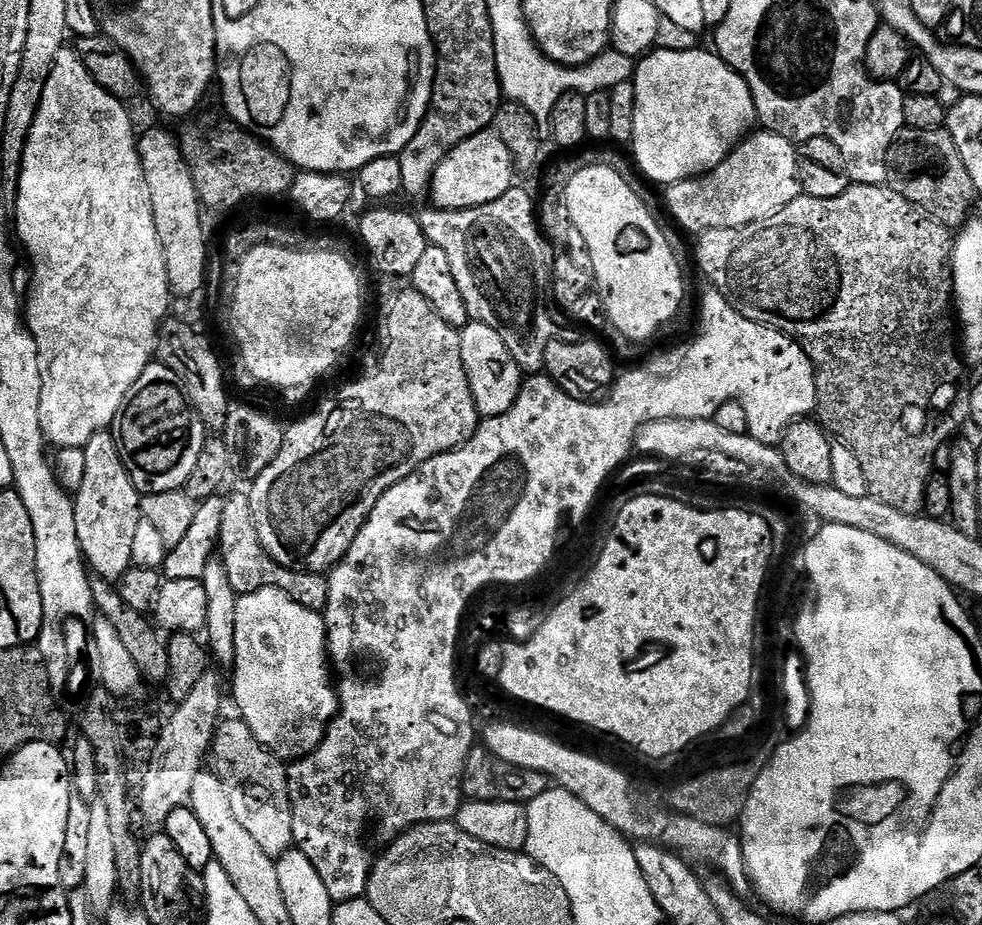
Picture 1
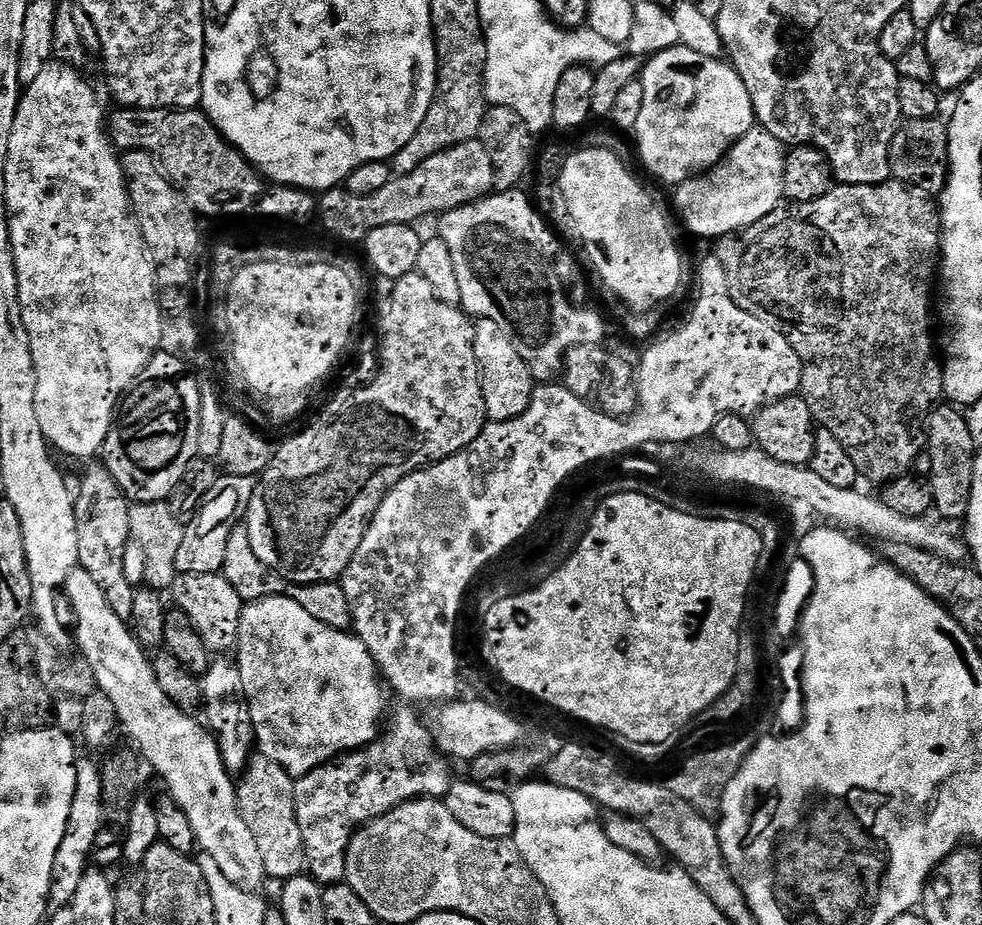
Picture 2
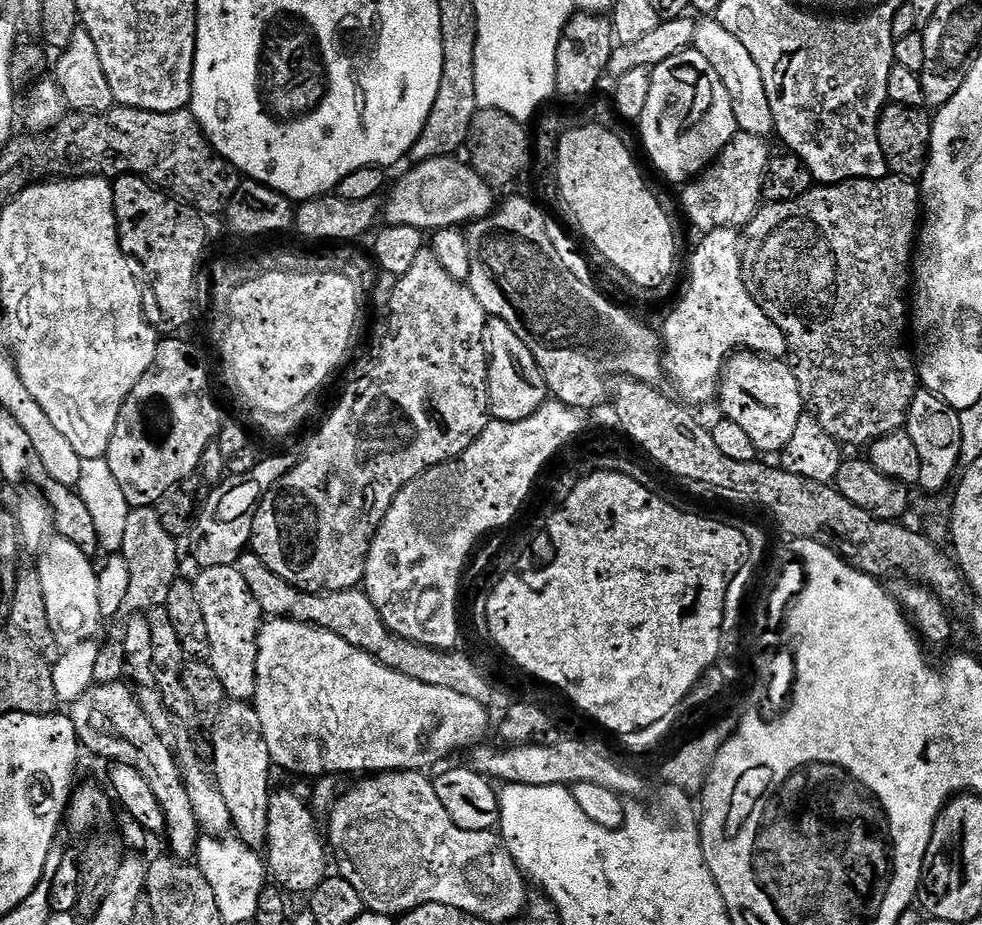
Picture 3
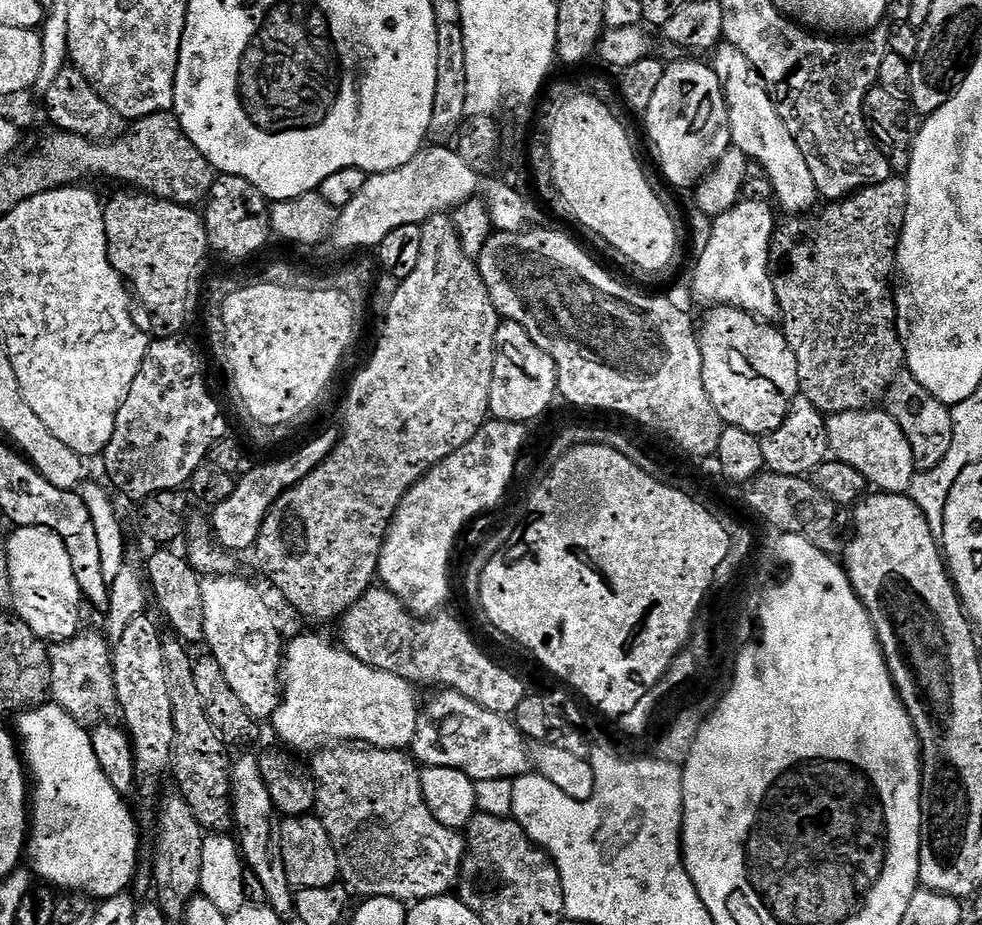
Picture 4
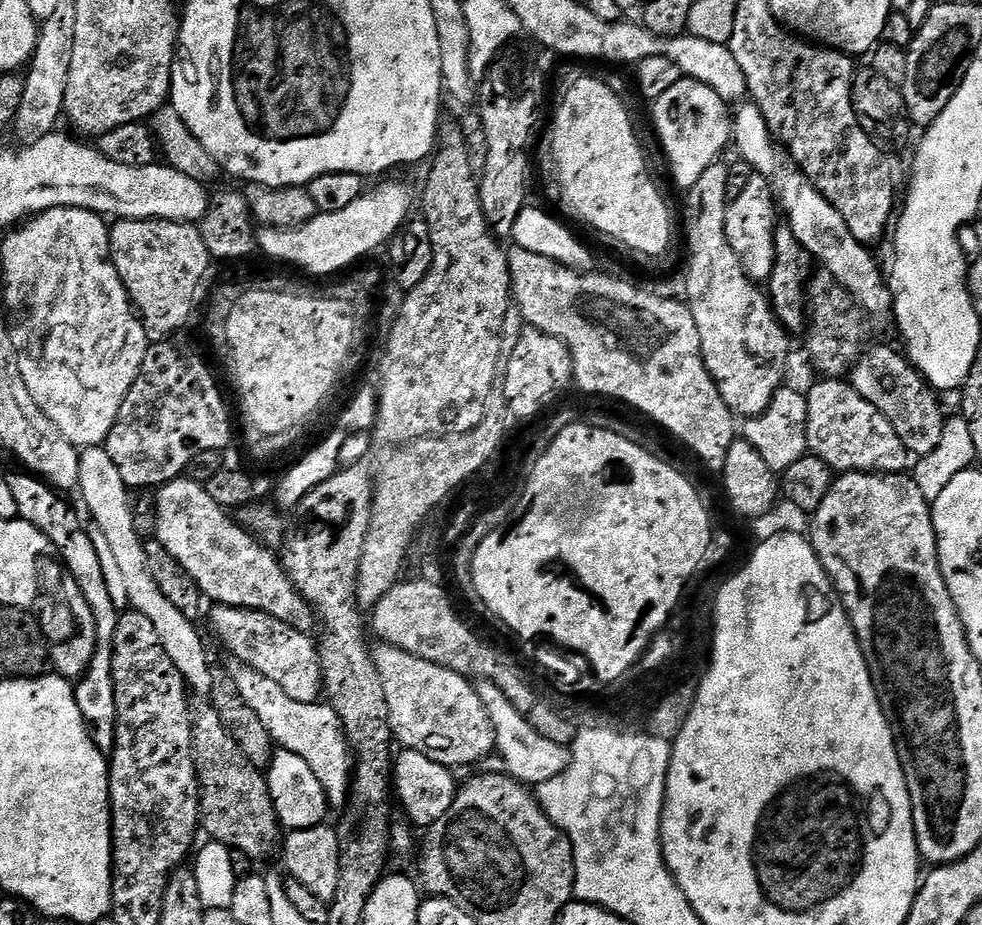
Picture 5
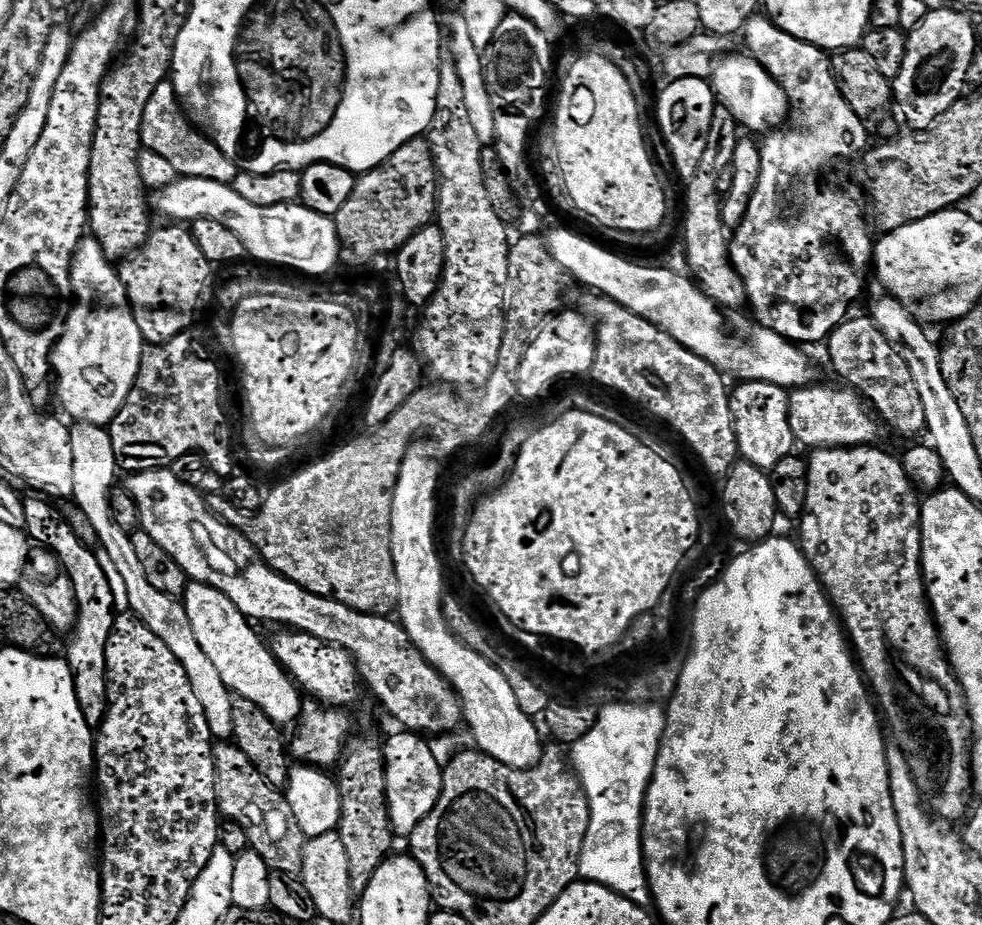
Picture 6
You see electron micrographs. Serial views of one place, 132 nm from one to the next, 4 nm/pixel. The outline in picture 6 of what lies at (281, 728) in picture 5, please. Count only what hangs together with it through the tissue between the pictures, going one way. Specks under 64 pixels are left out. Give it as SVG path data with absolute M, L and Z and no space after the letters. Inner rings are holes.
M189 583L185 590L182 603L186 610L186 618L190 618L190 627L194 629L198 652L210 658L210 663L218 669L222 682L226 682L229 692L250 698L254 706L261 708L274 723L281 726L295 725L302 711L302 692L294 683L283 666L277 662L271 647L260 641L255 632L253 621L222 594L222 590L214 590L214 586Z

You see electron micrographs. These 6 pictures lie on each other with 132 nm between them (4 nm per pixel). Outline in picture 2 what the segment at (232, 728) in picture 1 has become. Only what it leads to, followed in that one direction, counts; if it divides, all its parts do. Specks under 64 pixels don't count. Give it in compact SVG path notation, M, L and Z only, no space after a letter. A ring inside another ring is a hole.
M259 754L248 761L238 780L236 801L246 826L250 826L250 834L254 834L254 843L262 854L264 874L269 881L292 880L306 872L302 830L298 830L295 789L296 780L285 768Z

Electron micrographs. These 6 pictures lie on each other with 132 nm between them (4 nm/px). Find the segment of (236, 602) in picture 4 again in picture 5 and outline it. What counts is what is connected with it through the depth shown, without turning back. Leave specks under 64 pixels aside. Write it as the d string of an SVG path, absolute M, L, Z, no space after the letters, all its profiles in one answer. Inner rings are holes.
M225 604L213 607L212 624L220 640L236 655L242 664L249 664L258 674L278 682L294 702L317 703L324 686L324 670L320 667L320 650L317 641L306 632L282 622L265 612L249 608L231 608Z

